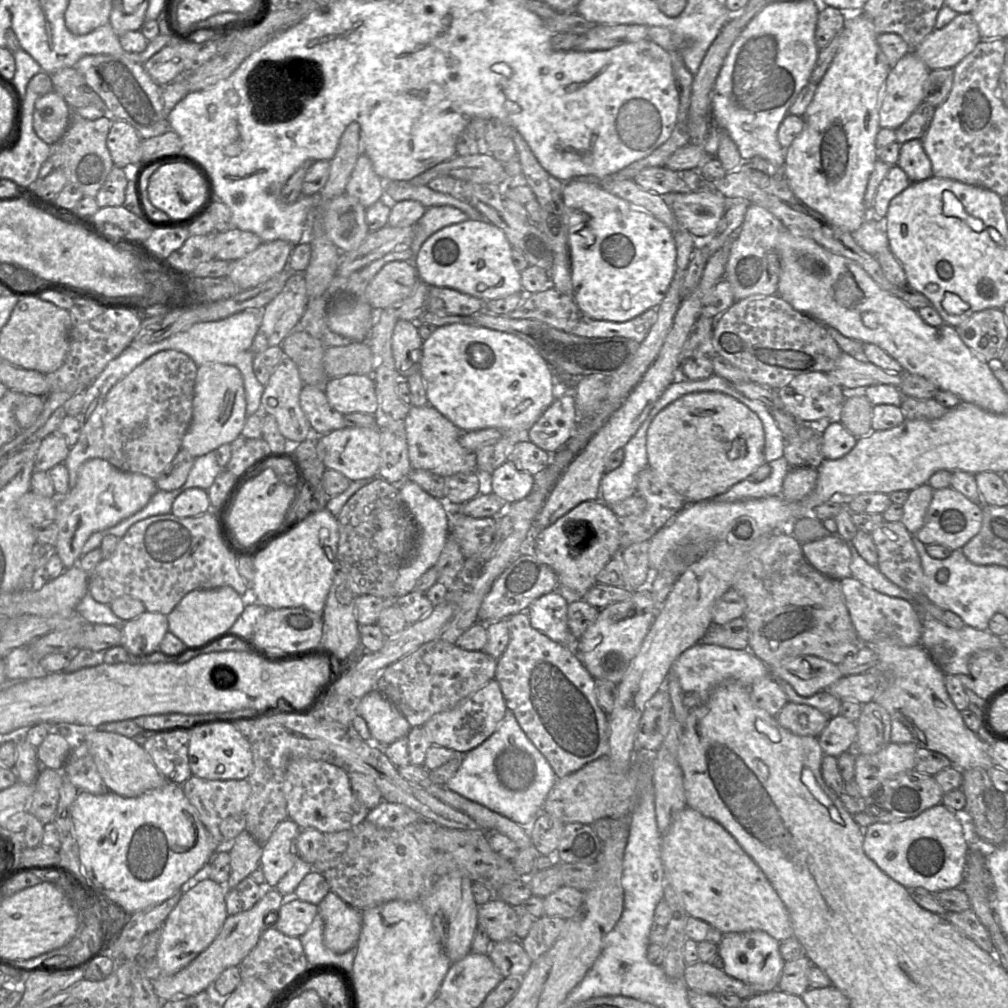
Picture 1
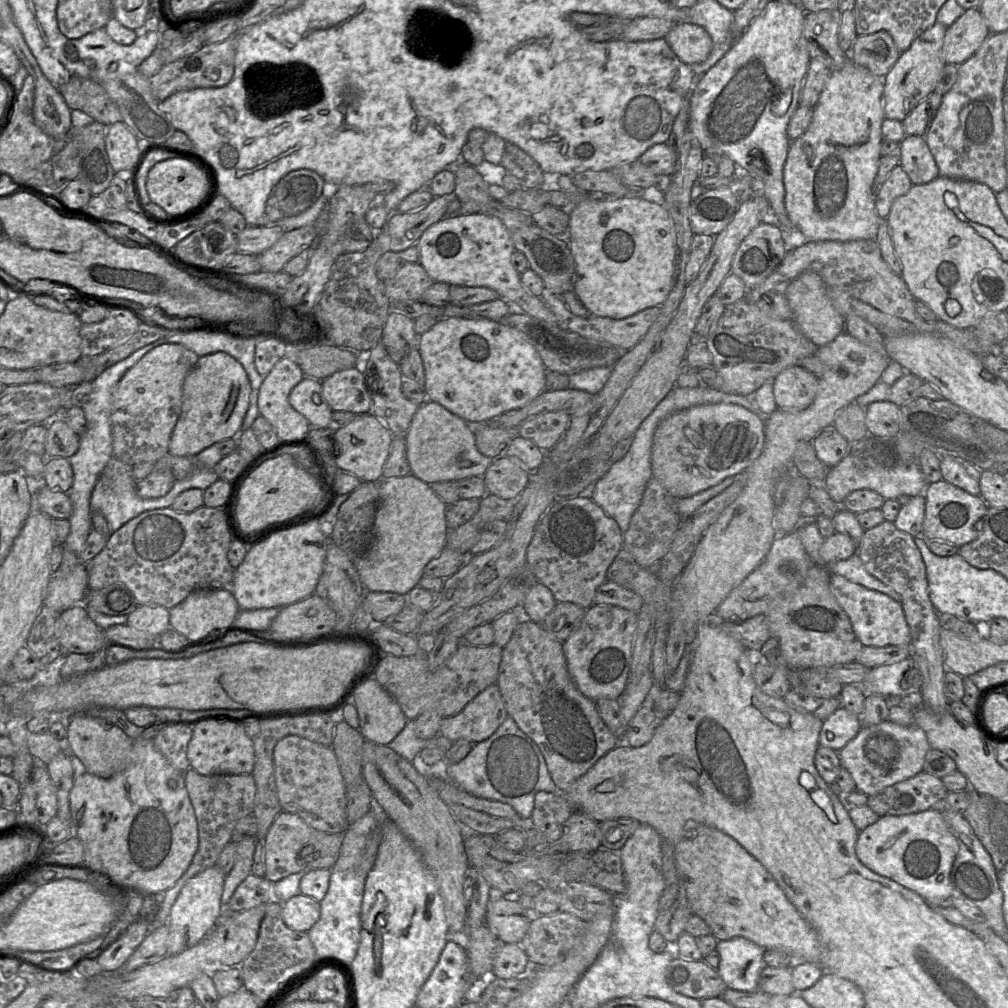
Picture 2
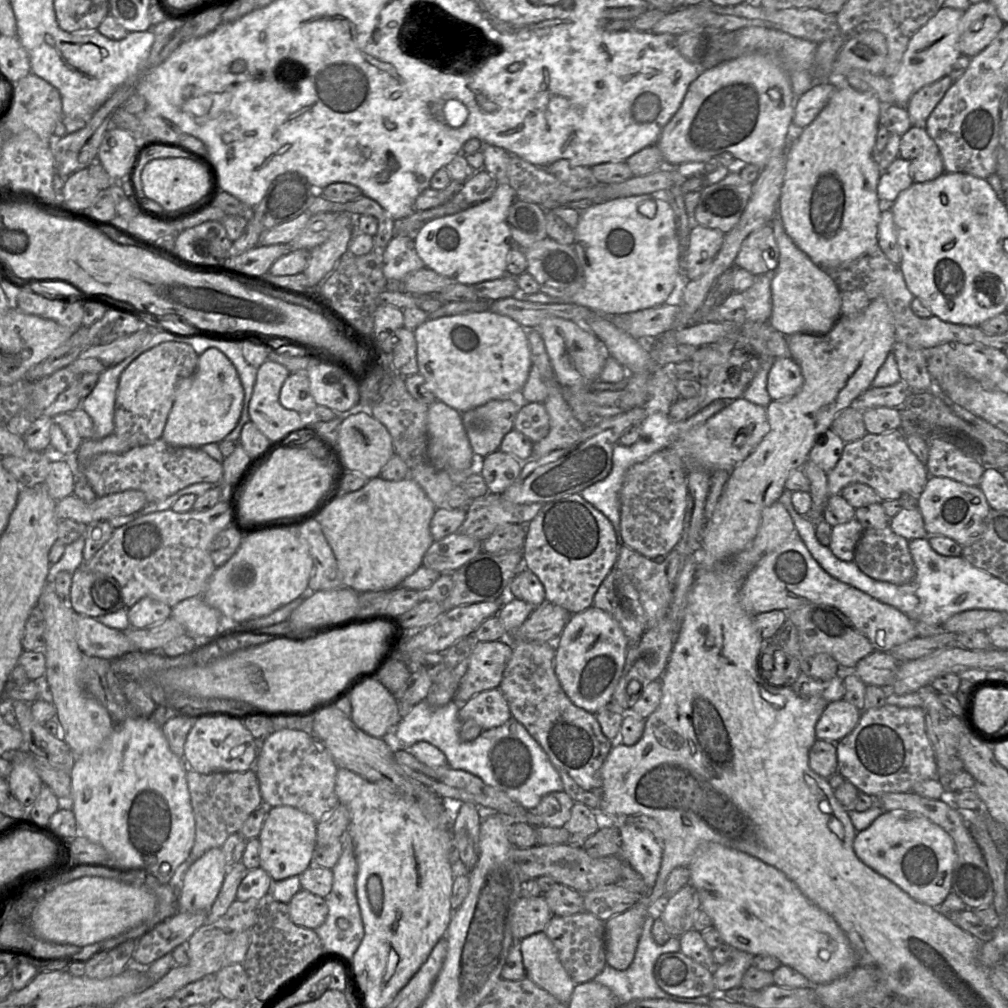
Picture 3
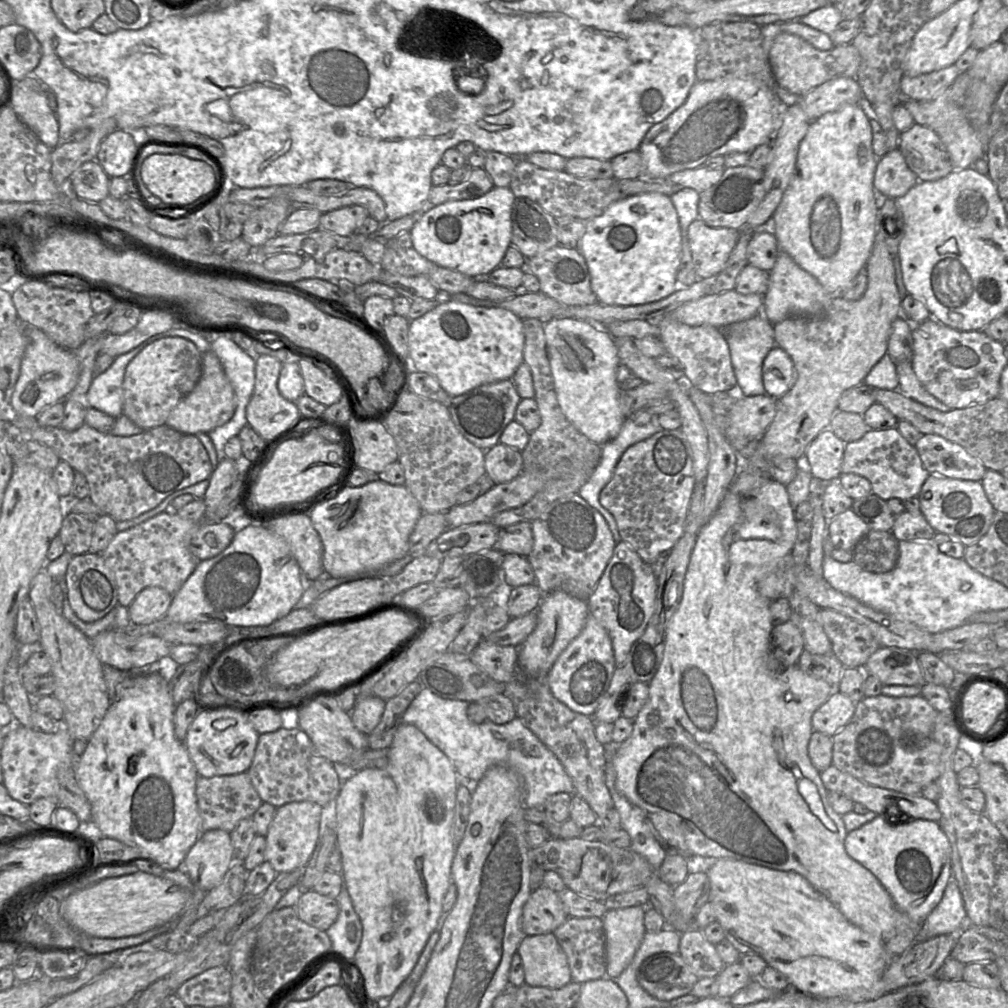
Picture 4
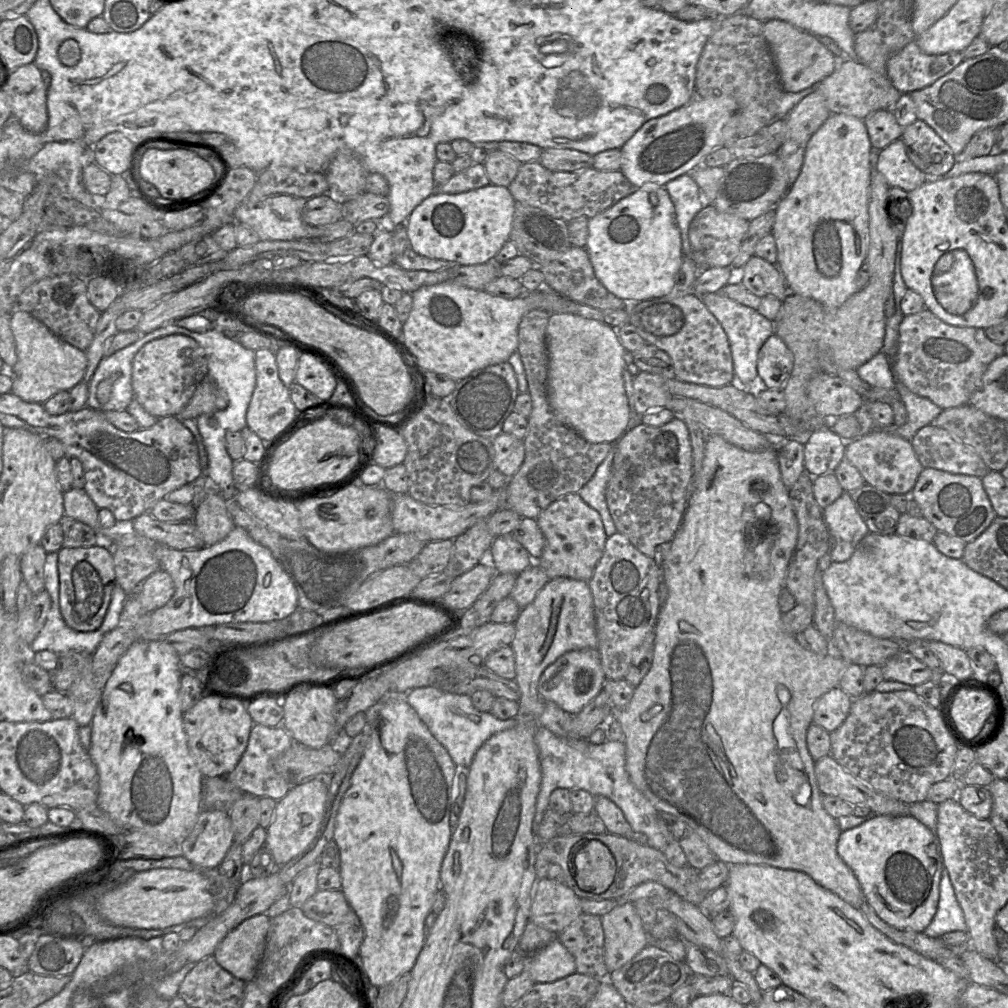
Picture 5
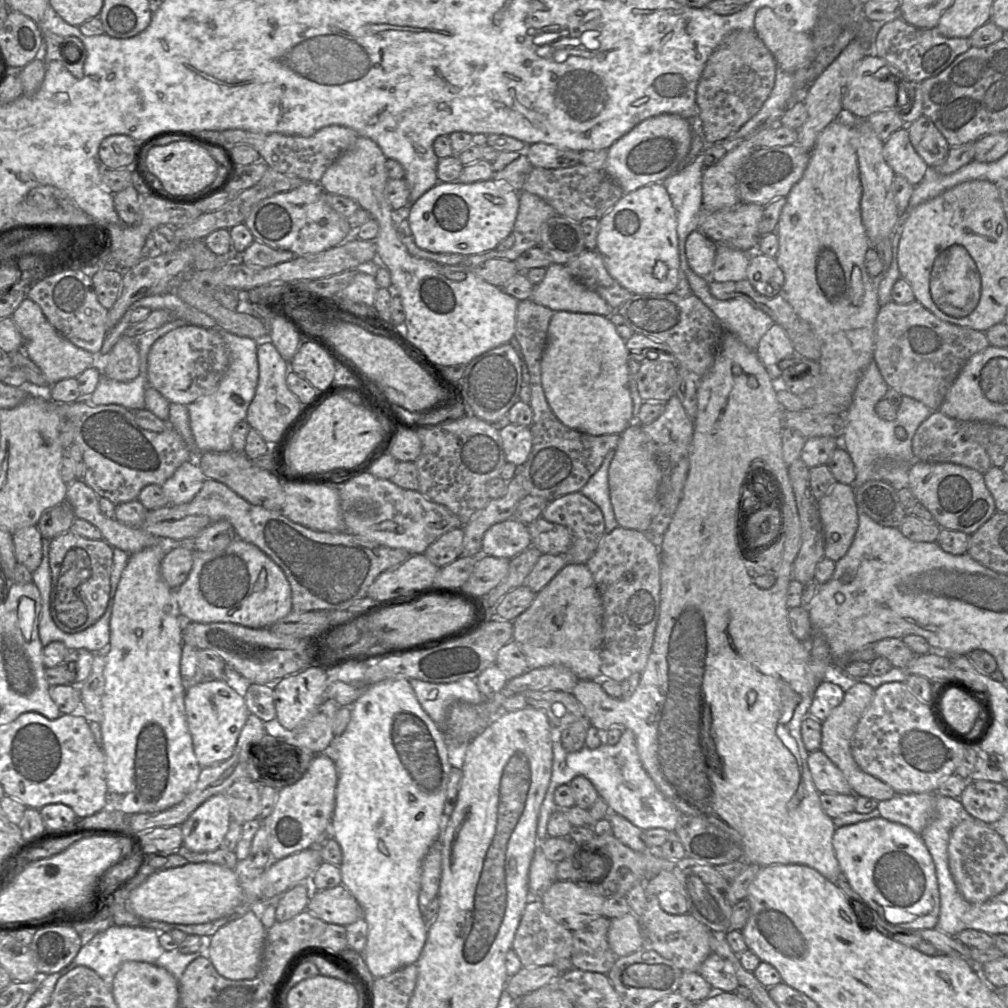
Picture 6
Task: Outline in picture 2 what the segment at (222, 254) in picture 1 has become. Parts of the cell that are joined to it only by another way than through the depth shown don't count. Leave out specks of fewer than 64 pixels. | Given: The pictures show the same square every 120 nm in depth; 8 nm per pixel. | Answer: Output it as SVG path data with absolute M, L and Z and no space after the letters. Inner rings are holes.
M278 225L273 226L247 226L237 238L237 251L260 255L274 245L285 231Z

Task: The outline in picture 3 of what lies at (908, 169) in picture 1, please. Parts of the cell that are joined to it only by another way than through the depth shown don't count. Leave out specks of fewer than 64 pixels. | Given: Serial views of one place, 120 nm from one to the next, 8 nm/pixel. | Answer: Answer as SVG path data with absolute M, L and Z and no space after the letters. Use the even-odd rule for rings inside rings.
M913 125L901 136L899 156L908 162L914 182L930 181L945 173L939 148L923 125Z

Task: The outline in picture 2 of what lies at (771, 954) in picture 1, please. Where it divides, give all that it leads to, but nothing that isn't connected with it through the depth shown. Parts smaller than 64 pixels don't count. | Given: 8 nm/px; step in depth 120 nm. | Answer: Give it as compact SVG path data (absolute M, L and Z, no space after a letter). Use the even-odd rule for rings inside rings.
M737 937L718 941L716 951L720 955L717 971L727 989L742 992L758 990L760 973L766 967L763 960L765 949Z

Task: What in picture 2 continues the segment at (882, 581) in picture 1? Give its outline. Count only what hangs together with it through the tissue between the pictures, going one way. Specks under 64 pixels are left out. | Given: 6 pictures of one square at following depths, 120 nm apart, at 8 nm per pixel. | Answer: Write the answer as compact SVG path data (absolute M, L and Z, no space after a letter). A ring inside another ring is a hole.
M857 553L846 560L836 561L825 566L831 573L841 575L847 580L863 585L868 589L886 594L901 603L901 596L890 586L871 575Z

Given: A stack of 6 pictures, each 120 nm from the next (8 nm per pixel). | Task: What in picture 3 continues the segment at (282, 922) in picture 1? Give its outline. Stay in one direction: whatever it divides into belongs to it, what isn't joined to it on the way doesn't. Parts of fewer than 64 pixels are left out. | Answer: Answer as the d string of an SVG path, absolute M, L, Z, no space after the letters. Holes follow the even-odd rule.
M303 889L292 897L288 906L292 922L304 928L315 930L328 915L326 899Z

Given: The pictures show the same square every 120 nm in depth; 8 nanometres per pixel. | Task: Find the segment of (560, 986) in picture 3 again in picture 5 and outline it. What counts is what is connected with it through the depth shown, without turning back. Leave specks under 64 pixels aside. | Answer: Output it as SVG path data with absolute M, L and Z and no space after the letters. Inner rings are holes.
M555 938L543 949L526 957L525 969L535 983L550 983L575 973L576 965L573 955Z

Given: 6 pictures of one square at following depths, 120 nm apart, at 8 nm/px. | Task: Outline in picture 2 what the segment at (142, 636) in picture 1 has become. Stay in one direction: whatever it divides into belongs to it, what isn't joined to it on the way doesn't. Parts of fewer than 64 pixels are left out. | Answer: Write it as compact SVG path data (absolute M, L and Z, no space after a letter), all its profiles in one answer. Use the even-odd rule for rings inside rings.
M139 605L128 615L127 625L153 637L160 637L170 628L169 609Z

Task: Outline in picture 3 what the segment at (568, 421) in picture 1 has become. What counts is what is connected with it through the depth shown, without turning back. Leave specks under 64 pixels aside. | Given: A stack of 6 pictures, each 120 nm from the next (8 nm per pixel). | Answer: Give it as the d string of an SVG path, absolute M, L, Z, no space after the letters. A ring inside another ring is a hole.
M527 403L518 412L514 429L537 443L547 437L550 430L548 413L542 403Z

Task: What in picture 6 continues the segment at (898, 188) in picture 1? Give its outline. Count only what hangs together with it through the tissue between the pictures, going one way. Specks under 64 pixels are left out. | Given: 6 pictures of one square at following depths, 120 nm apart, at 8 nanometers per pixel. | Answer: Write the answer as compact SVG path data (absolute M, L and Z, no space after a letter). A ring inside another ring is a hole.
M907 127L884 141L883 155L894 173L906 178L913 186L921 183L931 170L911 144Z

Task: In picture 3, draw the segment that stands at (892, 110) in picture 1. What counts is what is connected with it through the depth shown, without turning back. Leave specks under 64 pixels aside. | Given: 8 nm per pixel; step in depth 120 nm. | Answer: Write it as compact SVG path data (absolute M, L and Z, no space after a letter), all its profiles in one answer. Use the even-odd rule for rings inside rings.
M943 6L911 37L898 71L889 78L895 104L906 106L919 89L949 75L953 64L961 55L959 28L964 12L961 9Z

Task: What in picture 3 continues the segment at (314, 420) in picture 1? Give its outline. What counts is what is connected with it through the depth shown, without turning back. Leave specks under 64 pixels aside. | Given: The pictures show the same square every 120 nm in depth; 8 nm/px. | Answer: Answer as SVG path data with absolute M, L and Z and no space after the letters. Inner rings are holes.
M306 372L290 373L280 390L279 401L286 409L298 413L309 413L316 408Z

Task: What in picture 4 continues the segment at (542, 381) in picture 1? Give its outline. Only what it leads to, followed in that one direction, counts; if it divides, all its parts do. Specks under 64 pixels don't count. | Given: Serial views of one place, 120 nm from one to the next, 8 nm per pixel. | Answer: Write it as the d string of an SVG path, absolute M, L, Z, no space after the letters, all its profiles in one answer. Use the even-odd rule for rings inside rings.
M442 295L439 304L409 324L412 371L432 375L456 397L484 384L512 379L524 362L523 320L509 310L473 306Z

